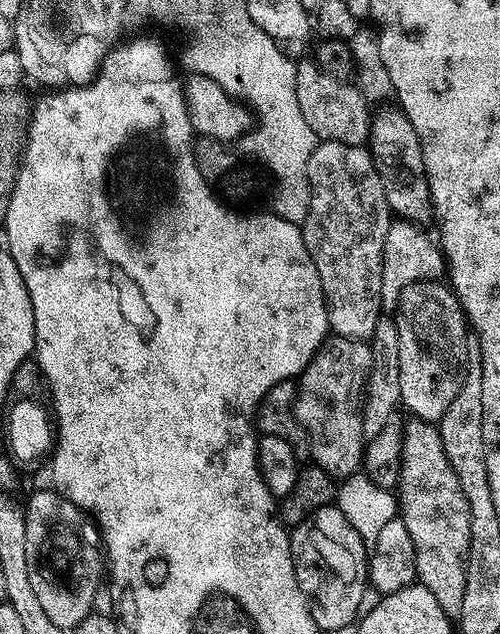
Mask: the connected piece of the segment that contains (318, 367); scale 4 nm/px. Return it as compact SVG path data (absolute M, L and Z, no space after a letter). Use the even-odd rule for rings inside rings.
M343 336L327 339L309 366L296 380L294 417L302 423L302 428L310 437L309 459L317 467L323 468L329 476L345 478L353 476L364 464L364 437L362 435L362 405L366 385L370 383L372 370L372 350L365 340L349 340Z

